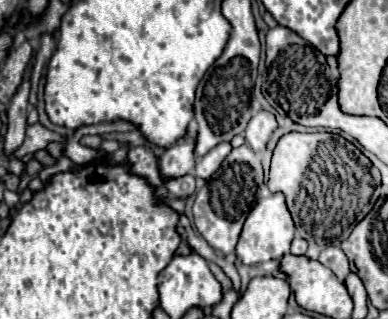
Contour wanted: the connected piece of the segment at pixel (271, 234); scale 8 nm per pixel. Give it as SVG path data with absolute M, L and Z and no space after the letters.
M272 194L264 200L260 200L254 210L246 218L246 226L242 228L236 254L244 264L258 264L266 260L280 260L284 254L290 252L290 242L294 238L296 226L294 220L286 208L284 194Z

